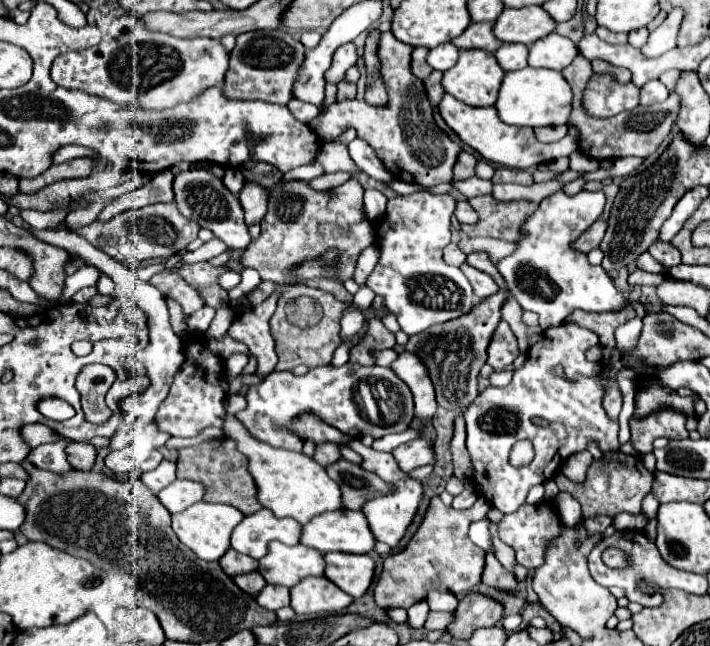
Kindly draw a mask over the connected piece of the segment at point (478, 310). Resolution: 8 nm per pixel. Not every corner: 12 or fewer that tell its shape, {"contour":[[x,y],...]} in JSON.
{"contour":[[509,290],[445,322],[425,364],[441,408],[463,412]]}

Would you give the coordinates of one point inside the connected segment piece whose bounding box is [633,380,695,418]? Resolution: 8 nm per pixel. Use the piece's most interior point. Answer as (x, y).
(657, 396)

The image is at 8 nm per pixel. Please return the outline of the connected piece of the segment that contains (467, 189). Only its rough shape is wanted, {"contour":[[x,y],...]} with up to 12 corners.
{"contour":[[471,178],[453,186],[467,198],[493,192],[491,180]]}

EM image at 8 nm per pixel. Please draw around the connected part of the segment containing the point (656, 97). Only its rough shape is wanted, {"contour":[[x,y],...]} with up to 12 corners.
{"contour":[[659,80],[641,88],[641,104],[649,106],[669,98],[669,90]]}

